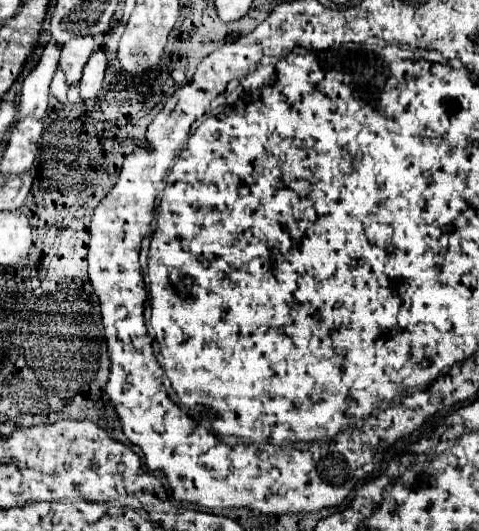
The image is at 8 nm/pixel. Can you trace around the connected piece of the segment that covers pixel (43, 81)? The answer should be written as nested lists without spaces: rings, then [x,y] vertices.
[[[49,44],[43,50],[43,56],[37,68],[23,80],[19,106],[17,106],[17,118],[45,116],[45,106],[49,104],[49,84],[57,70],[57,62],[59,62],[59,48]]]

